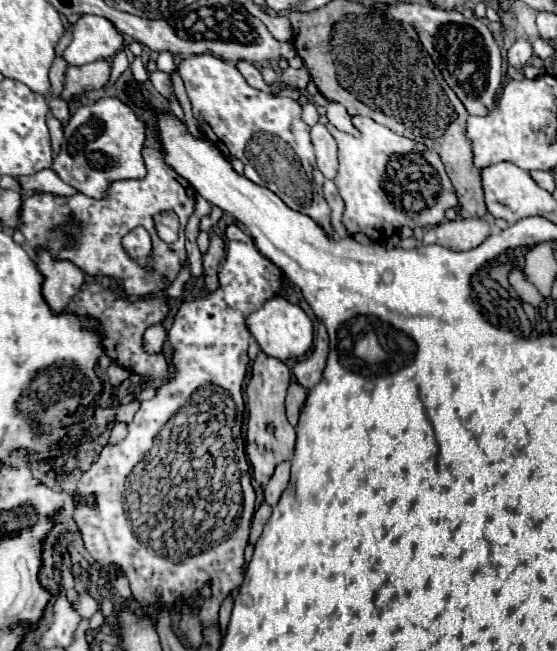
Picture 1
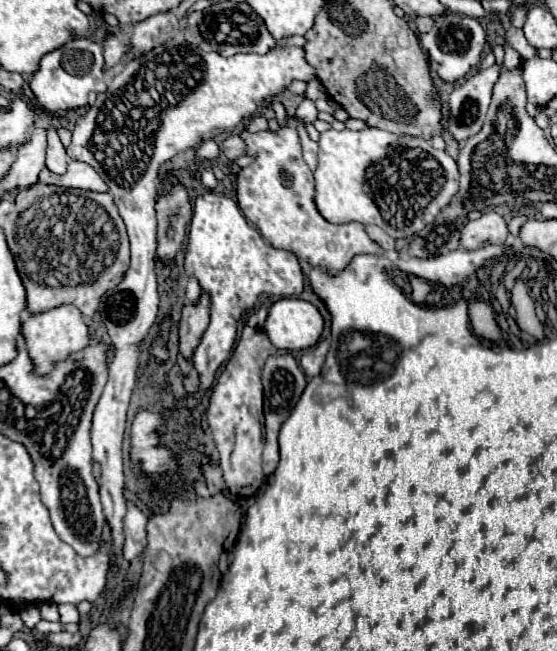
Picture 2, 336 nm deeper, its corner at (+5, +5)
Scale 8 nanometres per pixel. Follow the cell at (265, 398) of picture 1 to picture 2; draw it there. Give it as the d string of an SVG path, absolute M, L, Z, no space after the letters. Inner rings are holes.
M245 327L241 339L225 365L217 385L209 397L209 427L213 431L221 469L225 475L225 483L233 495L239 497L253 497L259 493L265 475L261 471L261 417L263 417L263 385L261 385L261 371L265 361L275 355L277 349L269 343L269 337L263 329ZM243 443L247 443L243 447Z

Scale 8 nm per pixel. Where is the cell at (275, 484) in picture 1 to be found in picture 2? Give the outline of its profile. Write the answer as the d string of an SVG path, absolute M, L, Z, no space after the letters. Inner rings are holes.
M275 355L269 357L263 367L263 387L265 387L265 451L263 451L263 473L269 477L279 465L279 445L277 435L283 421L289 417L291 409L297 405L303 389L305 389L305 373L297 365L291 355Z

